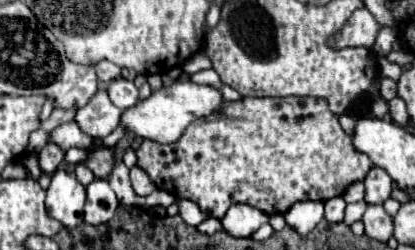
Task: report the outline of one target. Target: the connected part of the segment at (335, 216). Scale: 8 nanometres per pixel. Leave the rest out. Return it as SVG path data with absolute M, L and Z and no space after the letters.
M341 196L325 200L325 220L327 222L343 222L343 212L345 212L345 200Z

